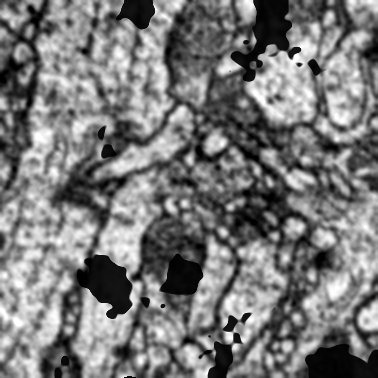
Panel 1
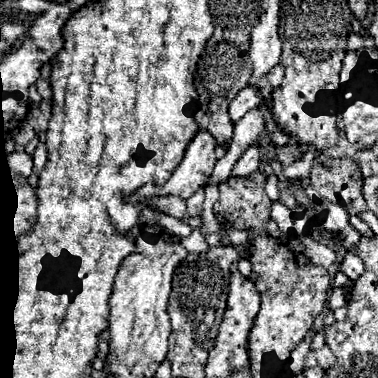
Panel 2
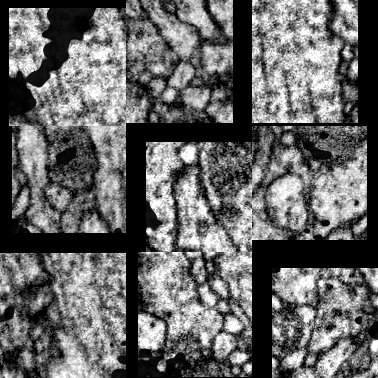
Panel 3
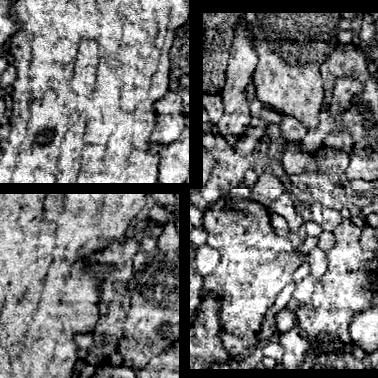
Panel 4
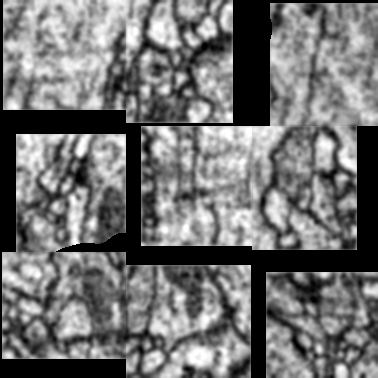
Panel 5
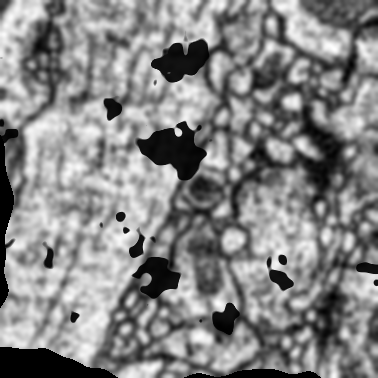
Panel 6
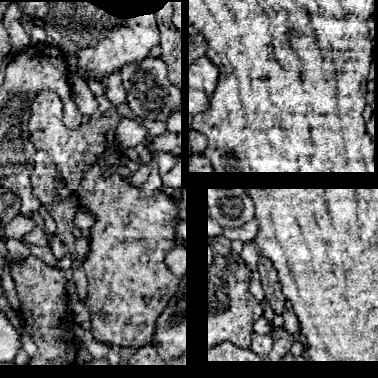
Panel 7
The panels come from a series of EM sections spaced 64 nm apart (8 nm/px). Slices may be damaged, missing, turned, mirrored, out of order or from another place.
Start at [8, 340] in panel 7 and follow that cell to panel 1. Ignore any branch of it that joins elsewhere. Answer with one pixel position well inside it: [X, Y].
[373, 317]

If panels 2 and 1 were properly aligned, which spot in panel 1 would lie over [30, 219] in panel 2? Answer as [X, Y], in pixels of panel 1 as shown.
[6, 183]

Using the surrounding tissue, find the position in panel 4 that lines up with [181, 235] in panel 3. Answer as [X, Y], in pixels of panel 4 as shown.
[216, 336]

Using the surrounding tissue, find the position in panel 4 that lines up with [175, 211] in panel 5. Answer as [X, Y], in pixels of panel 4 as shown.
[32, 102]

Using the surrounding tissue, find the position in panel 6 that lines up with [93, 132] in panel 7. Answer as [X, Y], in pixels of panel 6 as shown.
[321, 106]

